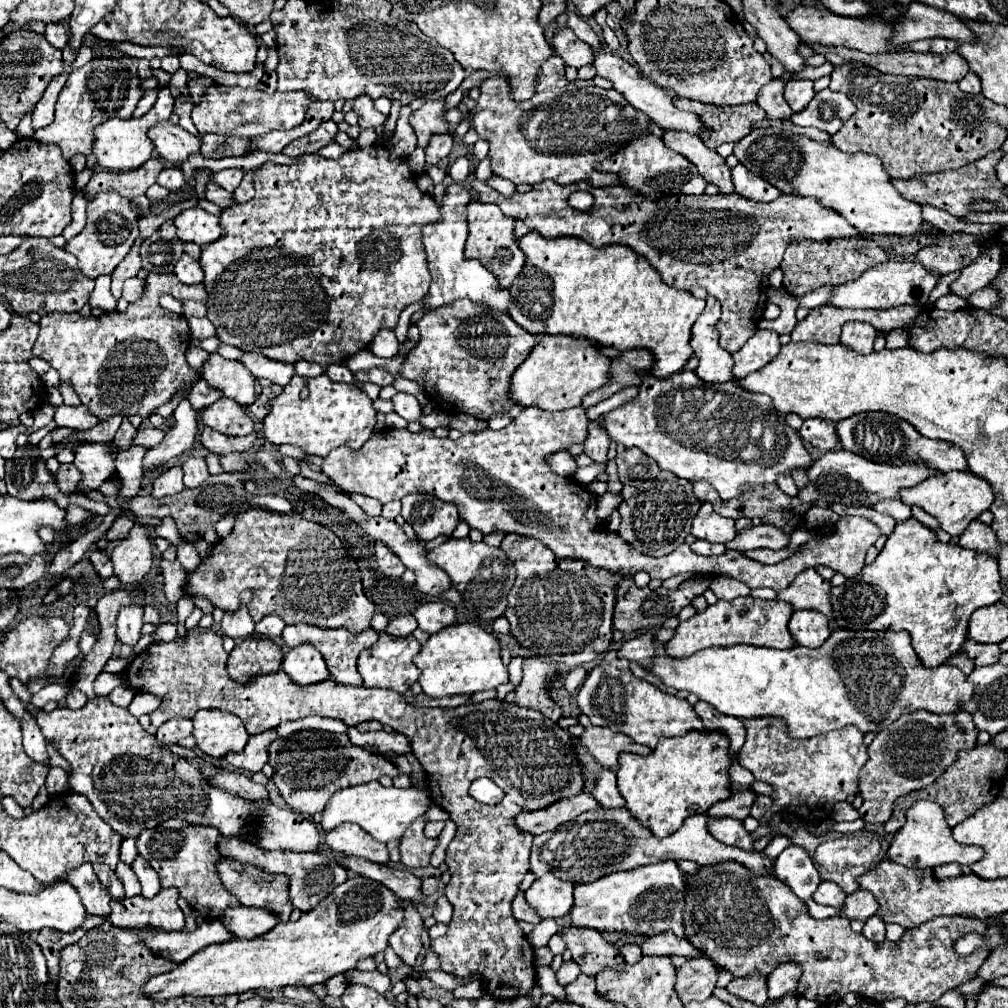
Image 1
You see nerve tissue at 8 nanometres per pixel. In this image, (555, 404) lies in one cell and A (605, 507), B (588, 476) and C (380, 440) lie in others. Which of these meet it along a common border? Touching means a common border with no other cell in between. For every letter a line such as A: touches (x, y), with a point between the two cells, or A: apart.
A: apart
B: apart
C: touches (550, 411)

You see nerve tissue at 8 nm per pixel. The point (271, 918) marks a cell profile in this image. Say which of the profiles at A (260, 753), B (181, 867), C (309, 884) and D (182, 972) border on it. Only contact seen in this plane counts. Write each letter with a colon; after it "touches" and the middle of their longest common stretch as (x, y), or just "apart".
A: apart
B: touches (228, 910)
C: apart
D: touches (258, 936)

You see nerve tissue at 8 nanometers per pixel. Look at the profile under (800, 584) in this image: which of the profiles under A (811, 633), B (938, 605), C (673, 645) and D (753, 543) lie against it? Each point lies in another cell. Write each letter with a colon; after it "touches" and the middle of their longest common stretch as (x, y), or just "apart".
A: touches (816, 611)
B: touches (832, 606)
C: touches (786, 602)
D: apart

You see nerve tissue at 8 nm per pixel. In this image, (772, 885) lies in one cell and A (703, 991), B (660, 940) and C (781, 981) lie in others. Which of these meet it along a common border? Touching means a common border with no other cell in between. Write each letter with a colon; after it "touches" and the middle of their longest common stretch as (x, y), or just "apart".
A: touches (712, 960)
B: touches (693, 945)
C: touches (794, 961)

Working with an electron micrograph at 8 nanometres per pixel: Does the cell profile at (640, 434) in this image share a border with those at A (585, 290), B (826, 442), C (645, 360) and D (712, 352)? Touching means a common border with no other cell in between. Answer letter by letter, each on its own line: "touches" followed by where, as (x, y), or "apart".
A: touches (664, 377)
B: touches (800, 436)
C: touches (641, 376)
D: touches (711, 382)

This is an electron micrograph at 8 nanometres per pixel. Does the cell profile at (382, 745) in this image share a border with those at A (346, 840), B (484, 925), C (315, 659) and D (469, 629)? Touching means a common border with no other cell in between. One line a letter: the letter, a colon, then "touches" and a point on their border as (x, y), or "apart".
A: apart
B: touches (406, 737)
C: apart
D: apart

